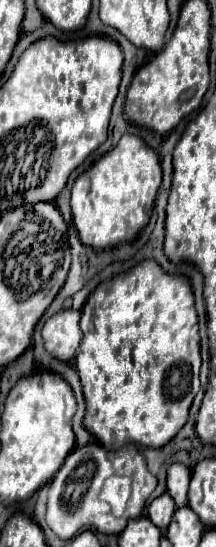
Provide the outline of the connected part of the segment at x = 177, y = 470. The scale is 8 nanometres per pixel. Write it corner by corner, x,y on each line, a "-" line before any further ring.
172,462
166,474
166,492
174,498
176,506
186,506
186,494
190,484
190,468
180,462

